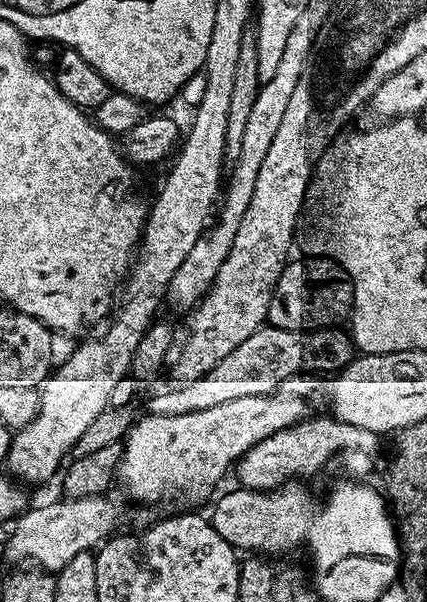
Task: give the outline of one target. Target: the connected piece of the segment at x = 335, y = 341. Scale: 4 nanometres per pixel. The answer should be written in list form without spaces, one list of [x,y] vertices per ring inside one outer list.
[[[265,324],[200,379],[183,382],[175,385],[175,390],[152,395],[144,410],[156,416],[182,416],[184,412],[200,412],[203,408],[216,408],[216,404],[225,404],[228,400],[240,400],[240,396],[273,394],[293,374],[330,376],[343,370],[355,357],[353,337],[345,329],[285,330]]]

